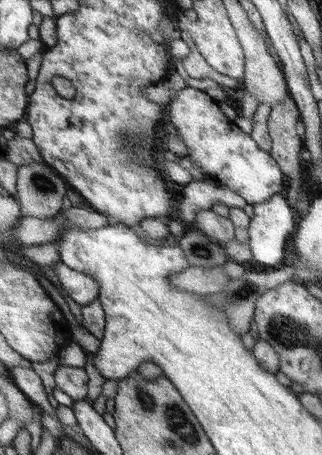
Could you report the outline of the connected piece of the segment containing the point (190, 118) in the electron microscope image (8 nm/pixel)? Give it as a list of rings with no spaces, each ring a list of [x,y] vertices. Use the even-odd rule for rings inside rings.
[[[187,86],[174,92],[166,107],[168,123],[178,131],[187,146],[190,160],[208,179],[225,184],[251,205],[266,202],[268,196],[278,193],[282,186],[282,173],[275,159],[260,149],[249,133],[242,132],[226,116],[222,116],[212,98]]]

